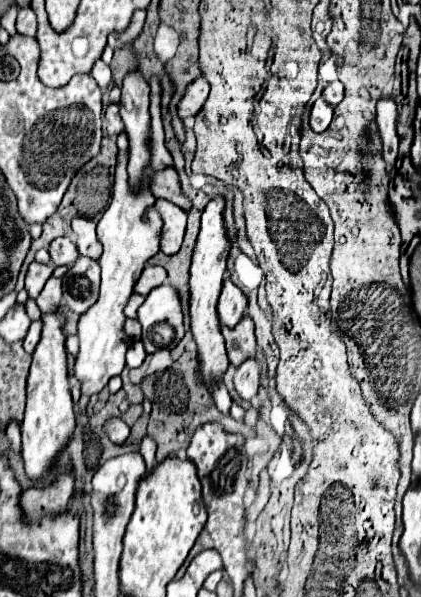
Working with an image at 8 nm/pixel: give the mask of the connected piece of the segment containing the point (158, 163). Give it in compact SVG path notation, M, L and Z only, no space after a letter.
M159 77L149 79L151 85L151 169L161 171L167 165L173 167L173 159L163 143L163 125L161 125L161 83Z

